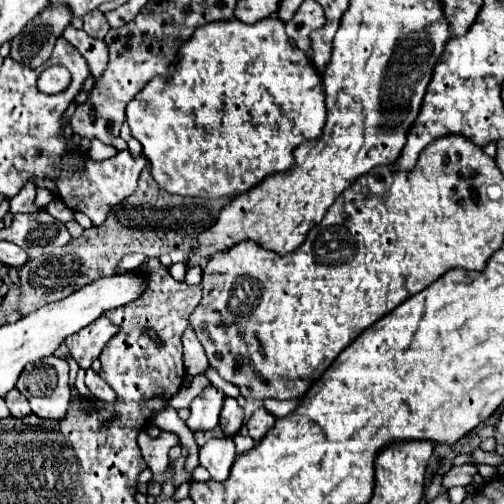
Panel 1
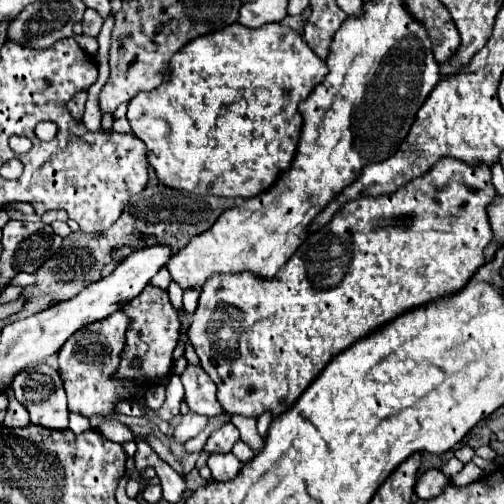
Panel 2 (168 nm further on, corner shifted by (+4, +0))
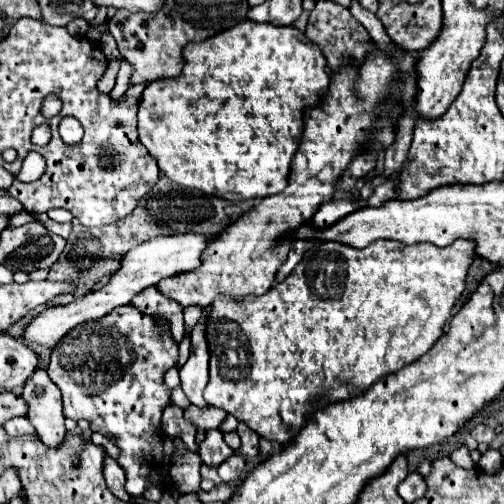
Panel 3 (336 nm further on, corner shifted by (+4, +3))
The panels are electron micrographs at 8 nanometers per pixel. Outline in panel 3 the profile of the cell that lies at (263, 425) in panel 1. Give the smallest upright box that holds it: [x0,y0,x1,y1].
[238,421,260,457]

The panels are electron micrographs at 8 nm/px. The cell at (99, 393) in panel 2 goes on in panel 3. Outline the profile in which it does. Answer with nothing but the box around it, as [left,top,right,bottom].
[48,305,178,497]

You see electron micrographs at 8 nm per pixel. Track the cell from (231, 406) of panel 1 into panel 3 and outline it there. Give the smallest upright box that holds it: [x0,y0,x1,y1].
[198,429,234,467]

